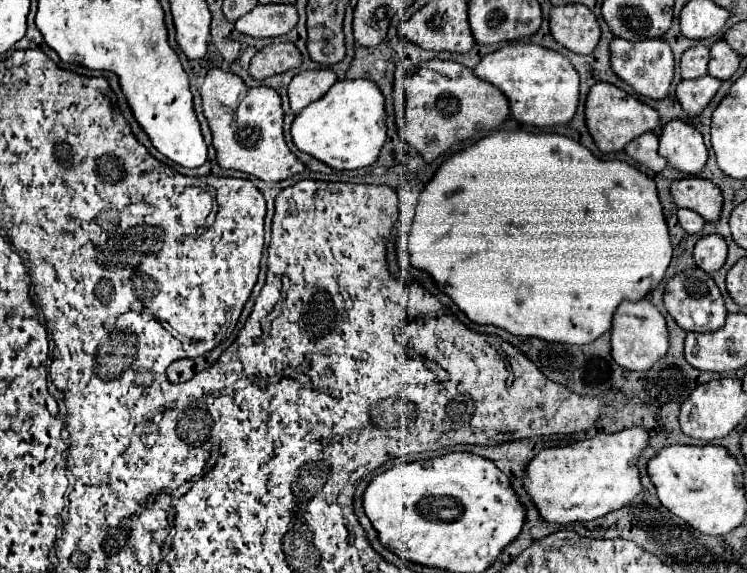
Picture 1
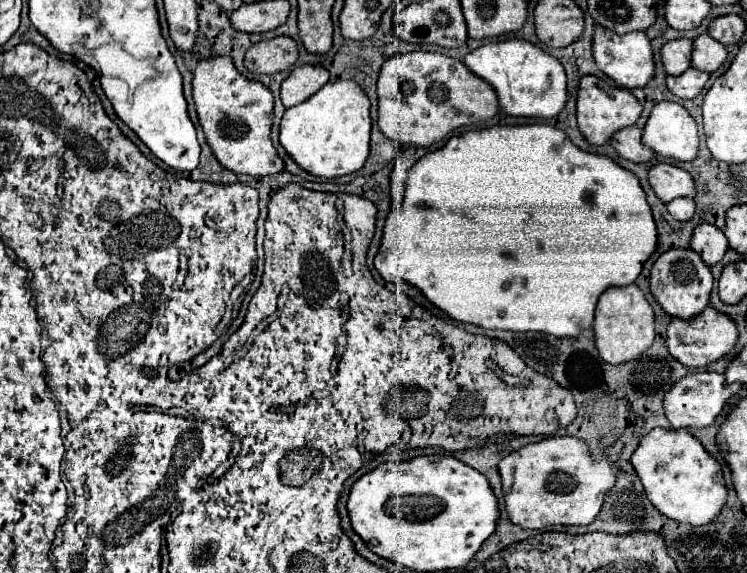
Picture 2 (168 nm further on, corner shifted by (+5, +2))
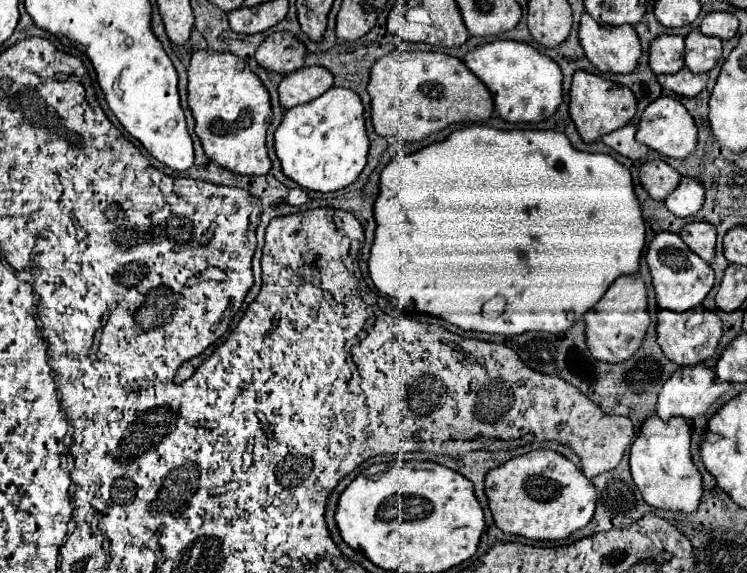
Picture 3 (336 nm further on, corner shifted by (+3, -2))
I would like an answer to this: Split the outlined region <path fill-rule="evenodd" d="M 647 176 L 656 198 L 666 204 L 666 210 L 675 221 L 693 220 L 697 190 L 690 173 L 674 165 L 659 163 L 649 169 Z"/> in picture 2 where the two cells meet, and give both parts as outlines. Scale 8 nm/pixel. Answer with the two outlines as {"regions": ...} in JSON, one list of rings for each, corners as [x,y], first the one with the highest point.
{"regions":[[[[666,163],[654,164],[647,176],[656,198],[665,204],[678,198],[694,200],[697,195],[694,179],[680,167]]],[[[688,198],[674,199],[666,204],[666,210],[675,221],[690,222],[690,220],[693,220],[696,210],[696,203],[694,202],[693,199]]]]}

